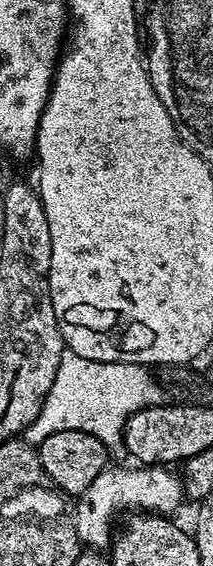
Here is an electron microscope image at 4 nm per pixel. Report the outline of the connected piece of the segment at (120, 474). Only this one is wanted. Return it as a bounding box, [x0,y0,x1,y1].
[73,465,183,548]

